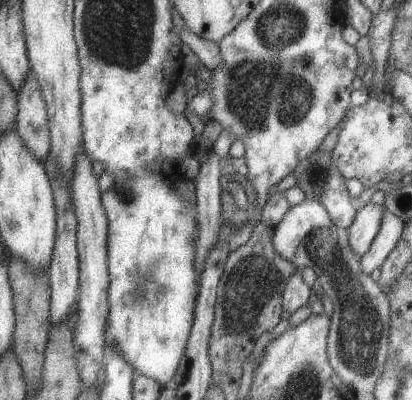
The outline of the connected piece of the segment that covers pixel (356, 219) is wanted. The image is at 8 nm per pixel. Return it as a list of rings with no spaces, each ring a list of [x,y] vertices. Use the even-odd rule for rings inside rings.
[[[370,202],[366,203],[362,208],[358,208],[353,216],[348,230],[348,246],[352,248],[352,252],[360,257],[376,236],[379,230],[380,221],[382,220],[382,212],[384,205],[376,205]]]

